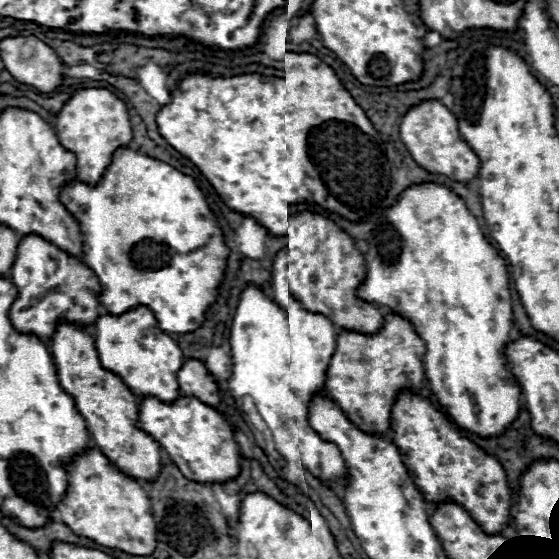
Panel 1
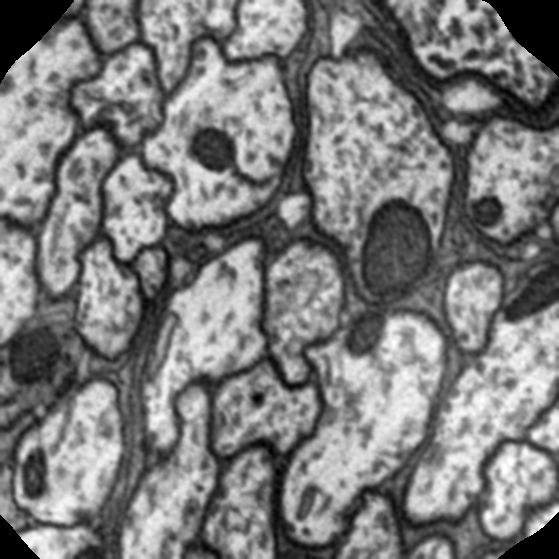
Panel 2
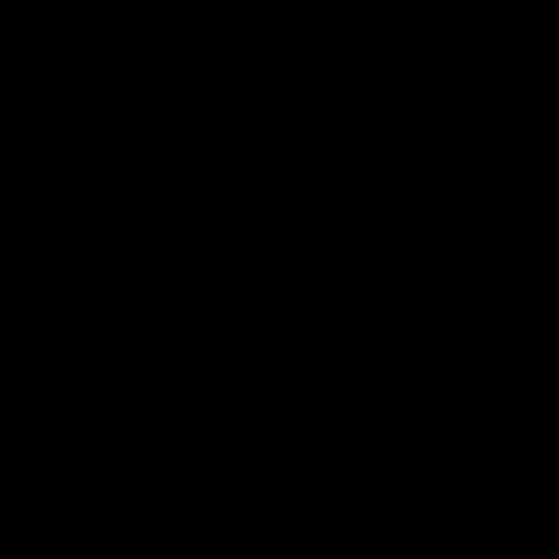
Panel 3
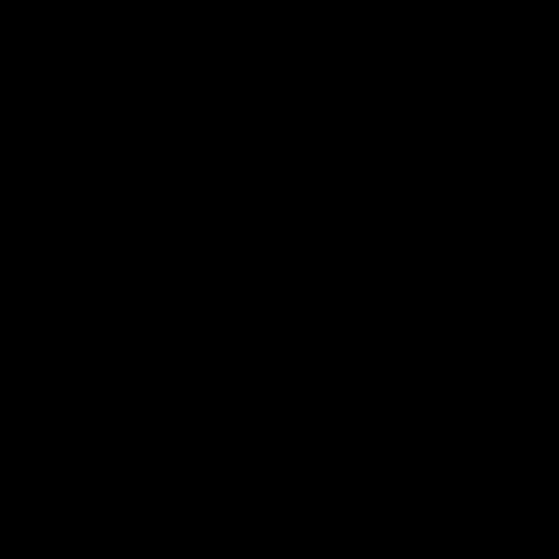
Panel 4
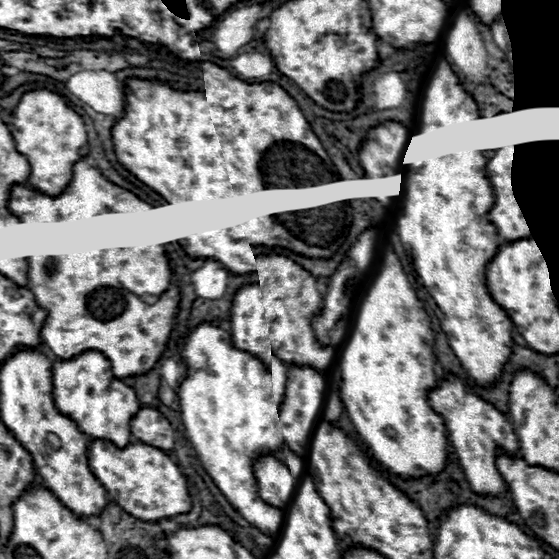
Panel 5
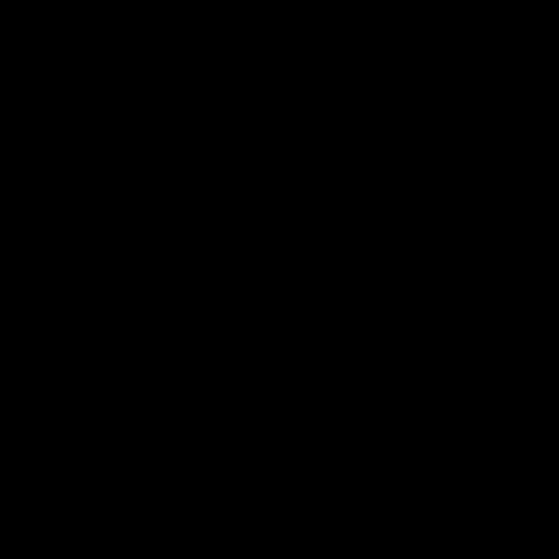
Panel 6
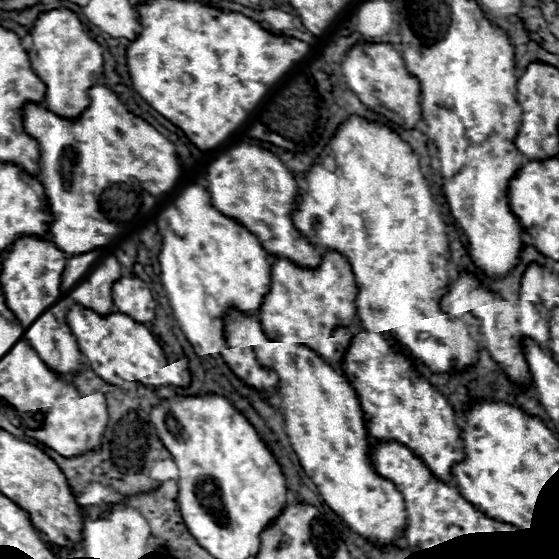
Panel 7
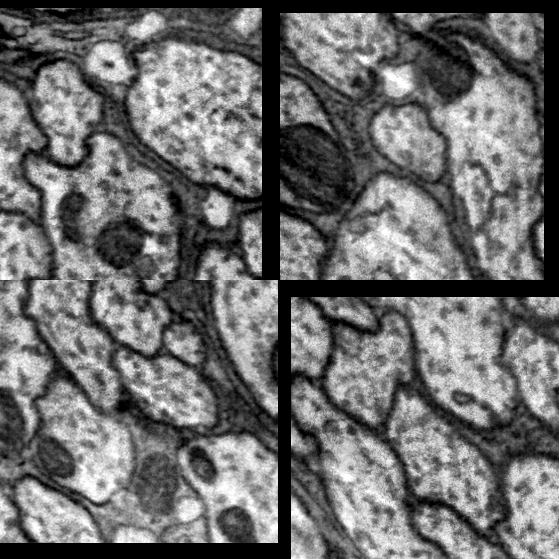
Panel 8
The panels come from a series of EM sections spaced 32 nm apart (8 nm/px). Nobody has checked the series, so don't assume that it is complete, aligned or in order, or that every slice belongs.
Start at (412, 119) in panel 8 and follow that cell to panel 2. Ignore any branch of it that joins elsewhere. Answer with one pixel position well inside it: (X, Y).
(474, 293)

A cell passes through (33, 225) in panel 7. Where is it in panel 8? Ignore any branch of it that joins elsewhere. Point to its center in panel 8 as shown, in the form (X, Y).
(17, 250)

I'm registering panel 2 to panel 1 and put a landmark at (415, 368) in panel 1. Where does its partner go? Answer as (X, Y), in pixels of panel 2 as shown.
(289, 443)

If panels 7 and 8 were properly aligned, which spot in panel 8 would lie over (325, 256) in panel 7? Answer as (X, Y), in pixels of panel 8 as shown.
(385, 322)

